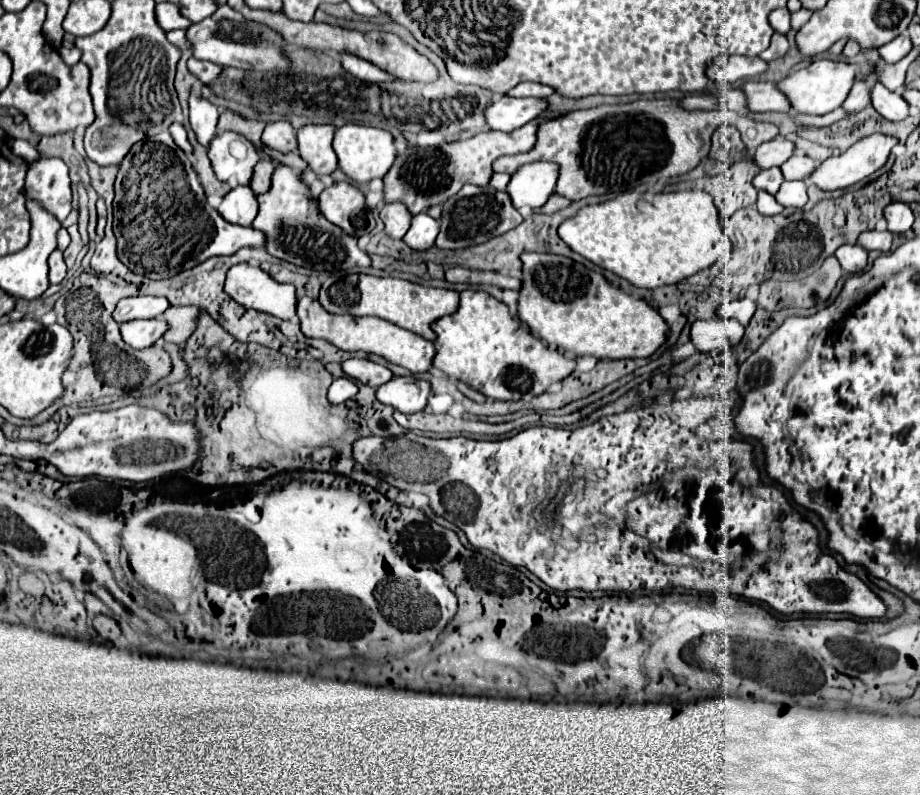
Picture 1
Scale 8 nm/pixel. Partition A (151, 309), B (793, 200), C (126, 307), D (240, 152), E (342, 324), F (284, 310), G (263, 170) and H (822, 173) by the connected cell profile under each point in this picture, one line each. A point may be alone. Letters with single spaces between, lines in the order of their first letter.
A C
B
D
E
F
G
H

